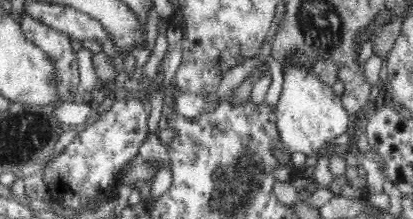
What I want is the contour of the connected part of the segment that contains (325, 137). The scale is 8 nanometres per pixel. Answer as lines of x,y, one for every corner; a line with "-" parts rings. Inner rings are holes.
292,68
284,74
284,90
276,108
276,126
279,140
285,150
308,162
325,147
326,141
334,140
346,132
352,133
350,113
343,107
341,96
330,85
316,76
308,76
306,68

